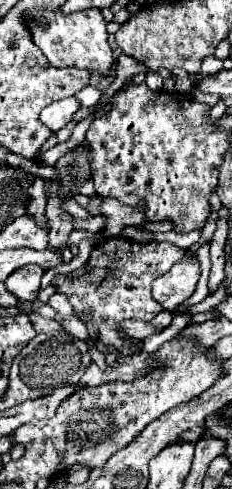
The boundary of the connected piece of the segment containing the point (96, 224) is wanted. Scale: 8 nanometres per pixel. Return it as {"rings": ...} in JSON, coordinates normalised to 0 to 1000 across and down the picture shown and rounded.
{"rings":[[[440,440],[401,442],[375,450],[323,448],[323,470],[362,468],[388,476],[427,474],[453,458],[453,444]]]}

